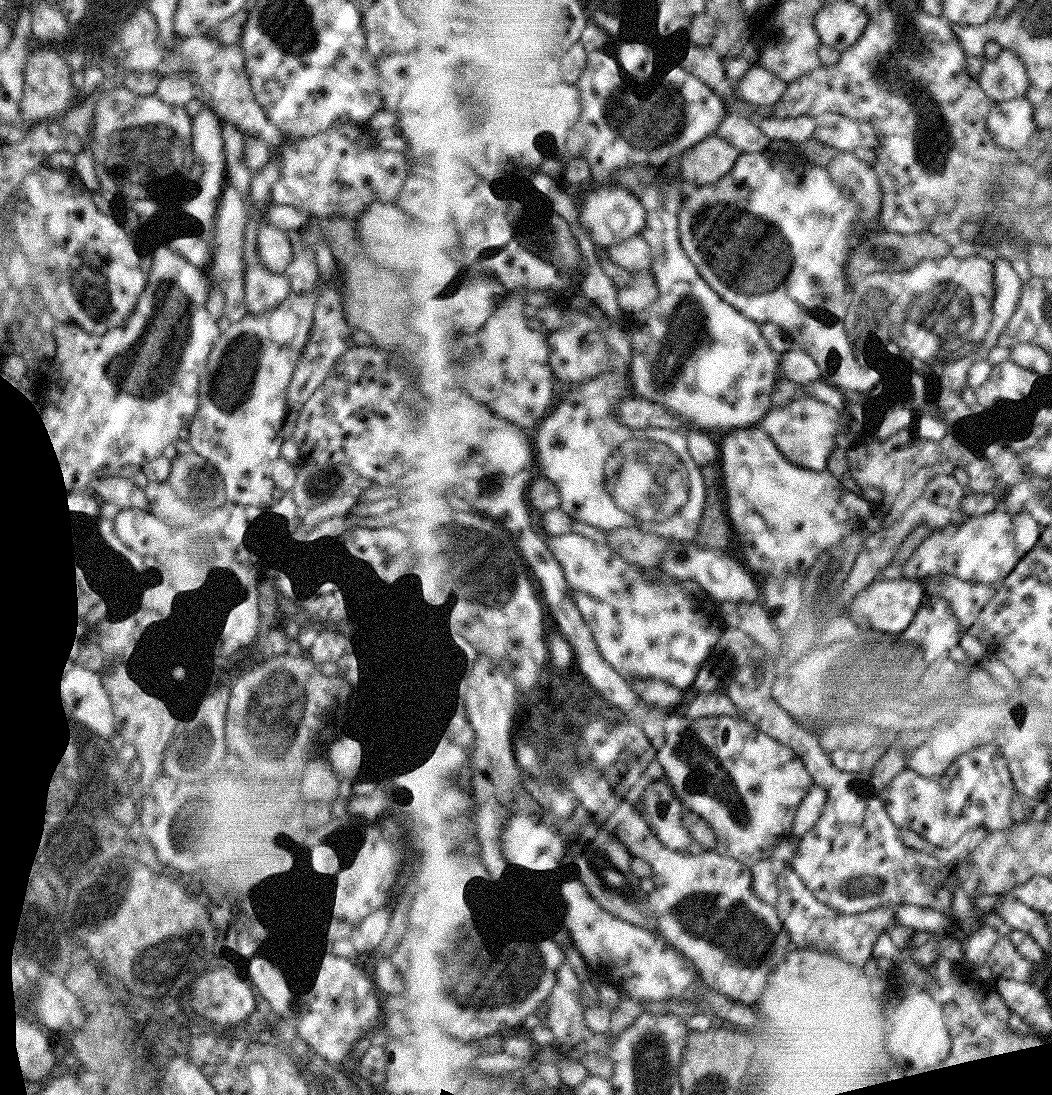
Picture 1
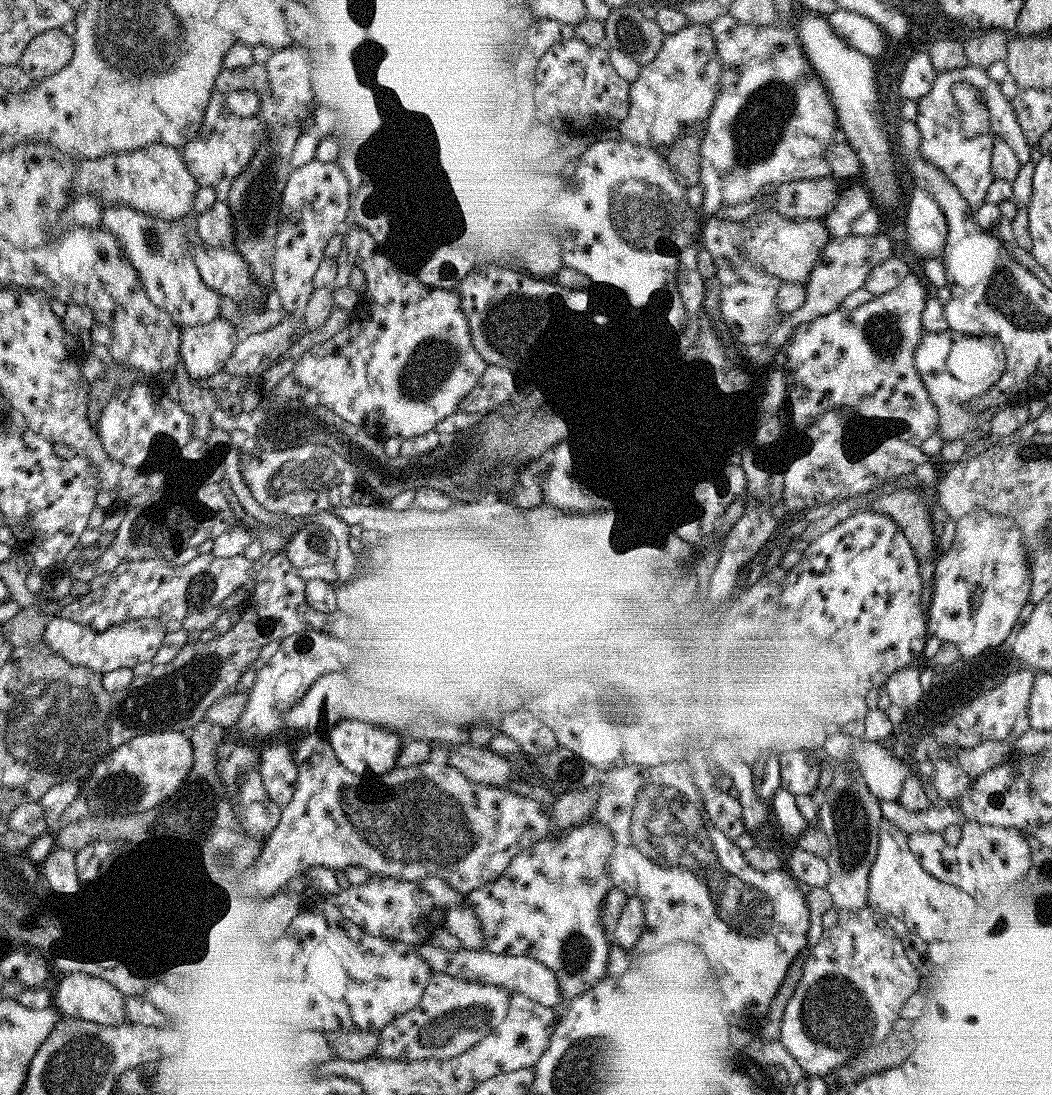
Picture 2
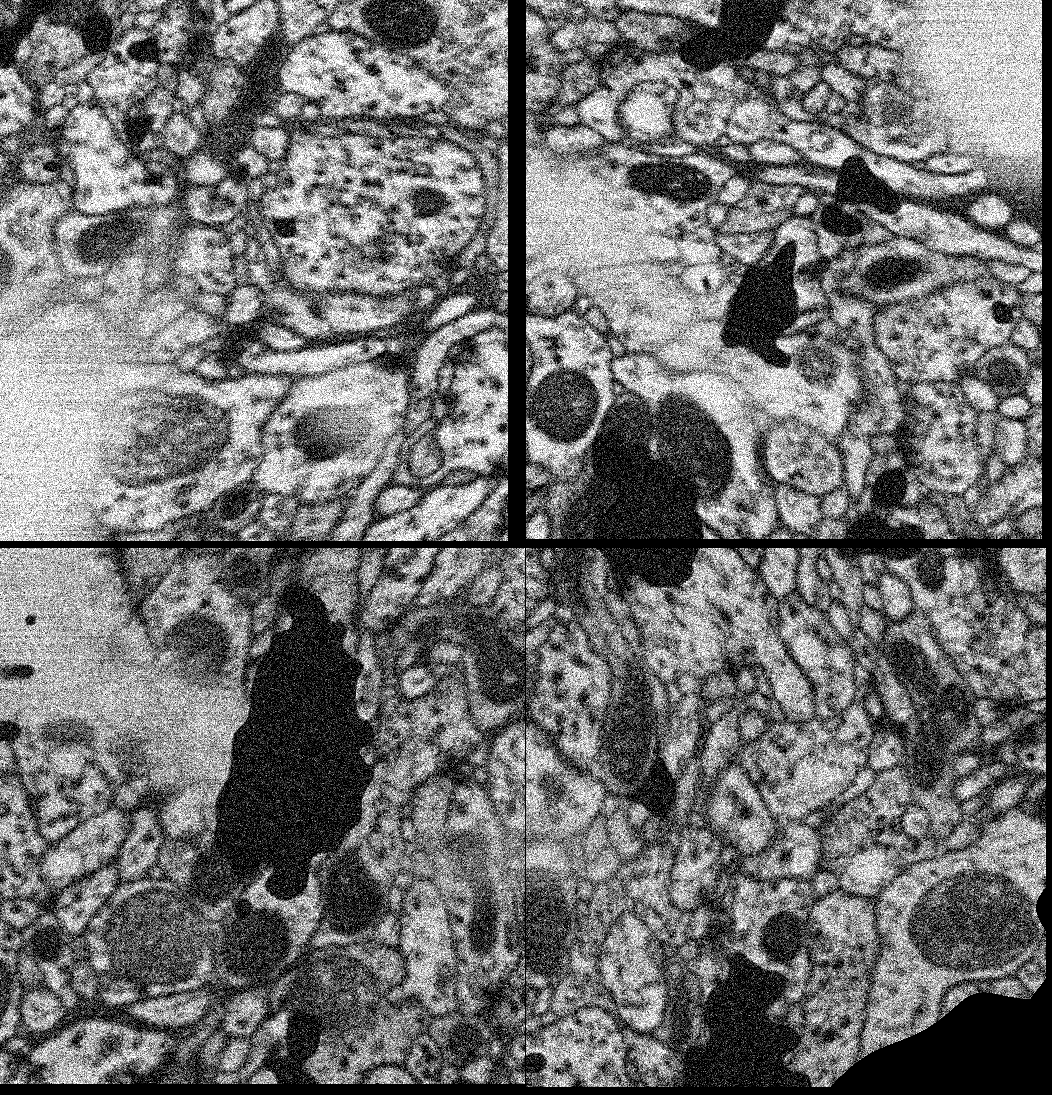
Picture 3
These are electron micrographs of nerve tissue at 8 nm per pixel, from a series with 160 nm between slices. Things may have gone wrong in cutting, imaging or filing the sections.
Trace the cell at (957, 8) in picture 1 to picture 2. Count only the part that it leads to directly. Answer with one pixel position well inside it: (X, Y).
(157, 180)

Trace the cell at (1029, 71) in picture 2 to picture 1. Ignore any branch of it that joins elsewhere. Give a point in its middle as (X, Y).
(48, 89)

